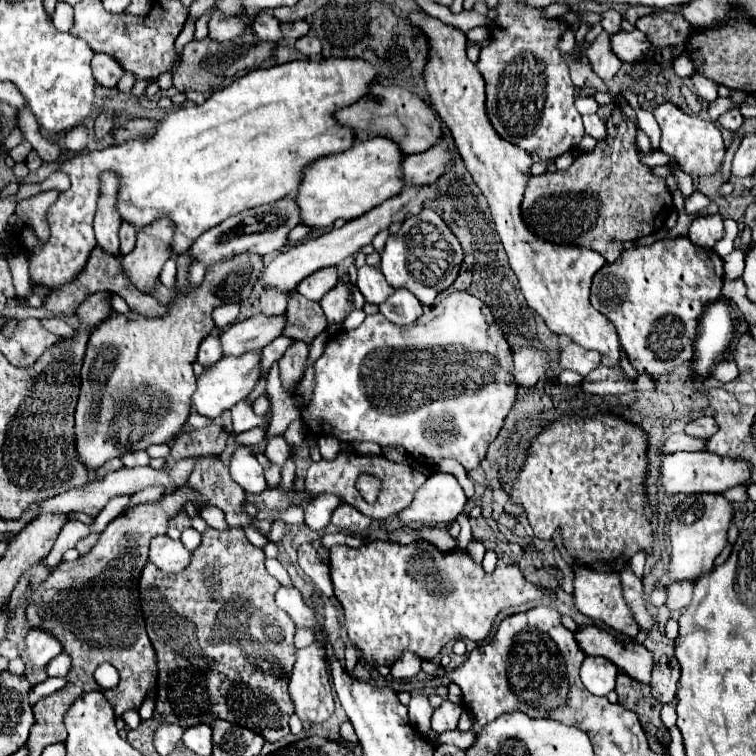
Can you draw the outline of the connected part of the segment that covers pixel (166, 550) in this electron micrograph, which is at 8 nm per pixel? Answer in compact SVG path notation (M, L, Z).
M158 535L150 541L150 561L164 573L180 573L190 565L192 551L182 541L172 541L168 535Z

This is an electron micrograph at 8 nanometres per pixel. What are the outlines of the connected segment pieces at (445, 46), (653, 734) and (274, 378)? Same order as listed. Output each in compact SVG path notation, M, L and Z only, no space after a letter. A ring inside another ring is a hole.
M410 13L410 23L418 25L430 39L430 61L424 69L426 89L436 113L450 129L466 169L488 199L496 231L508 253L510 267L520 281L526 303L544 319L552 333L566 335L584 349L598 351L604 367L620 367L620 341L616 329L590 305L590 283L594 273L604 267L604 257L586 247L546 243L526 229L520 217L520 203L530 177L532 159L524 149L502 141L502 137L494 133L490 119L486 117L484 79L476 65L466 57L466 35L426 13Z
M618 671L614 691L618 693L618 703L624 709L630 709L632 713L638 715L650 749L654 753L666 753L670 735L666 727L662 727L662 721L660 721L660 735L658 735L658 711L662 711L662 703L652 697L650 687L630 679L624 671Z
M278 371L268 375L266 391L270 393L270 407L272 407L272 421L265 435L268 440L273 436L282 435L286 431L286 427L300 417L300 407L294 397L284 393Z

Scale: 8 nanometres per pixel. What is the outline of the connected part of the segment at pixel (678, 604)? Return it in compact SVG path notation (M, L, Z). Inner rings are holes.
M682 581L682 583L672 583L666 587L666 607L670 611L680 611L690 605L692 601L692 581Z

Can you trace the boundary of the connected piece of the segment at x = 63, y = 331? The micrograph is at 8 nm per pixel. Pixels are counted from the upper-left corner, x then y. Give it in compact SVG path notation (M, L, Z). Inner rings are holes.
M48 317L40 321L42 327L46 327L50 333L58 335L58 337L66 337L66 335L74 335L74 327L70 327L68 323L64 323L60 317Z

